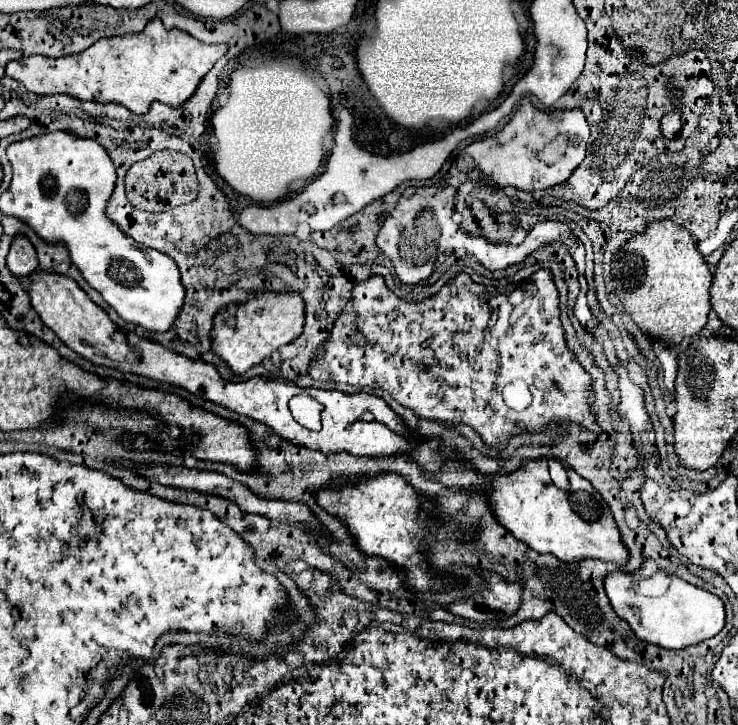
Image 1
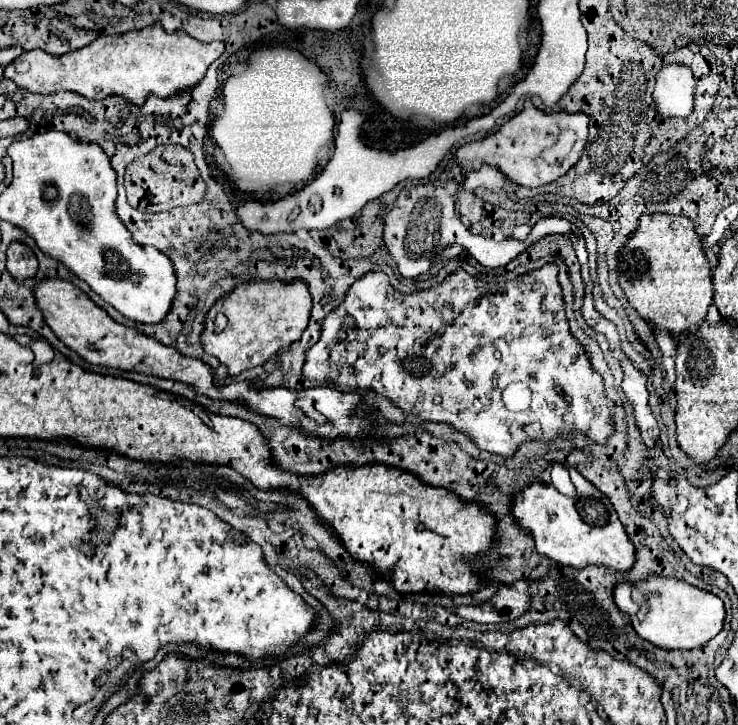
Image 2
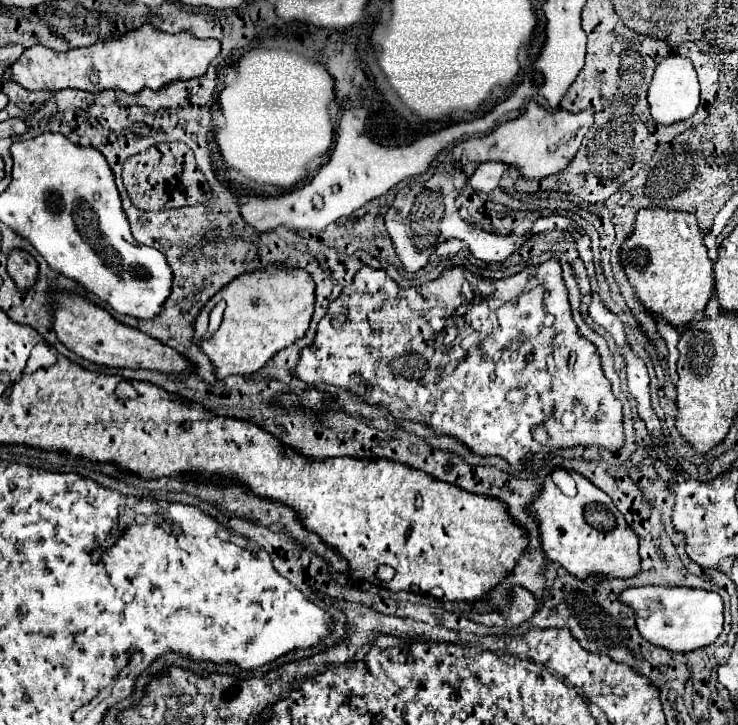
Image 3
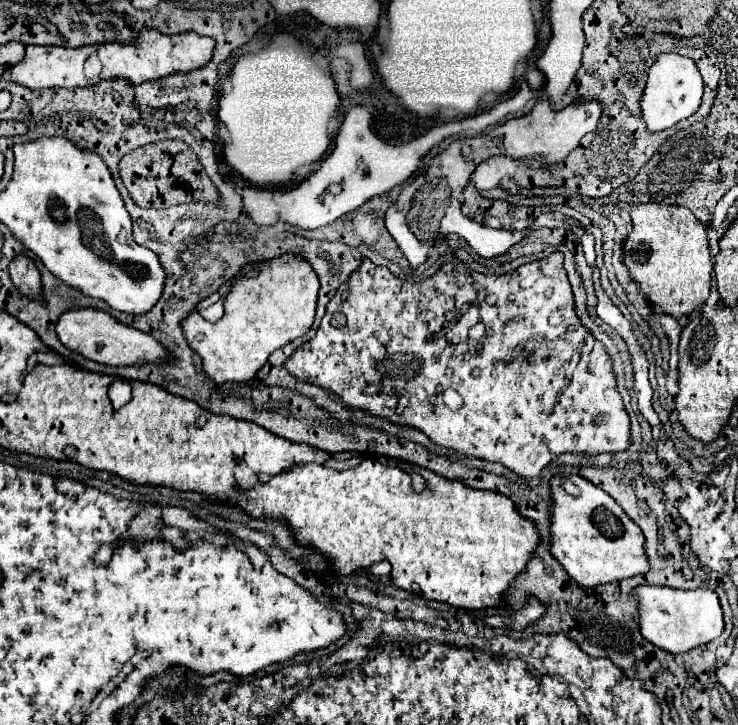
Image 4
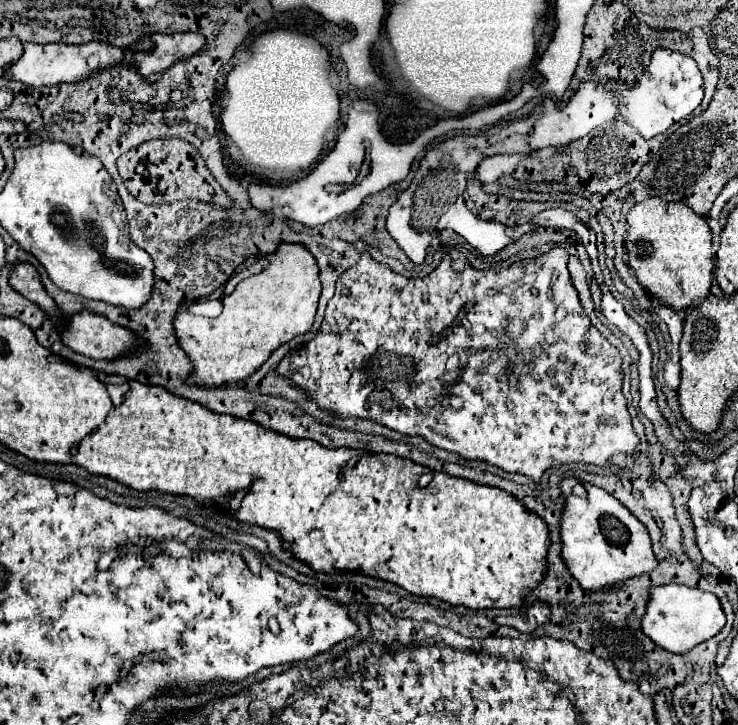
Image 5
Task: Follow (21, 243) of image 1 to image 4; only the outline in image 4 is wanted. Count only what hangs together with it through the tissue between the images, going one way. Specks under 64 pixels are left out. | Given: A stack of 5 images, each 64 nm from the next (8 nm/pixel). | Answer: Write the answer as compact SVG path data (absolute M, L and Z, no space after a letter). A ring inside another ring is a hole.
M20 254L12 260L8 270L10 270L10 278L20 294L30 296L30 298L40 296L40 288L42 288L40 272L38 272L36 264L32 262L32 258L28 258L26 254Z

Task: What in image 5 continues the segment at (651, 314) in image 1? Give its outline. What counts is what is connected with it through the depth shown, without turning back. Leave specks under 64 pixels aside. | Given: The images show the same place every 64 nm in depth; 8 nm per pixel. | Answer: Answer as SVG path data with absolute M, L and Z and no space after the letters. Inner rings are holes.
M648 198L638 202L628 212L628 238L626 238L626 252L628 252L628 266L634 270L642 288L658 298L660 304L672 310L686 310L694 306L698 300L710 294L712 274L714 274L714 256L712 256L712 232L708 228L706 218L694 214L686 204L680 202L664 202L660 198Z

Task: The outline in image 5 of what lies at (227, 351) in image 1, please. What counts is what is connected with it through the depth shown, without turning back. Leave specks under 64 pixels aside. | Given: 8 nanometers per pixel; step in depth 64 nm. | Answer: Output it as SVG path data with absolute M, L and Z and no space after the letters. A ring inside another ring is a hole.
M282 244L280 250L266 256L266 260L268 266L260 274L238 282L232 296L224 298L224 312L218 318L210 320L192 314L186 306L180 308L174 328L180 346L194 362L190 382L222 386L246 380L278 346L312 328L322 290L316 260L300 244Z

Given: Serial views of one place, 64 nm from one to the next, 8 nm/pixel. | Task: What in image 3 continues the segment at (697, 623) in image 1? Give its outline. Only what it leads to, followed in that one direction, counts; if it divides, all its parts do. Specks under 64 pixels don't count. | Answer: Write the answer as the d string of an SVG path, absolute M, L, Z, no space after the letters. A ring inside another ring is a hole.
M638 586L626 588L620 602L634 610L638 632L654 646L672 652L690 652L712 644L722 632L722 598L716 592L688 586Z

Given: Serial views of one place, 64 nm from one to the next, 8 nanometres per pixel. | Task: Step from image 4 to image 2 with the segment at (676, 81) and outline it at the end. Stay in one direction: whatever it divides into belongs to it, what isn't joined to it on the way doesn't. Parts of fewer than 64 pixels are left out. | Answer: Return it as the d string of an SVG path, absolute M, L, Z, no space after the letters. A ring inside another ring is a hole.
M670 64L656 76L654 100L662 118L686 118L694 106L694 76L688 66Z

